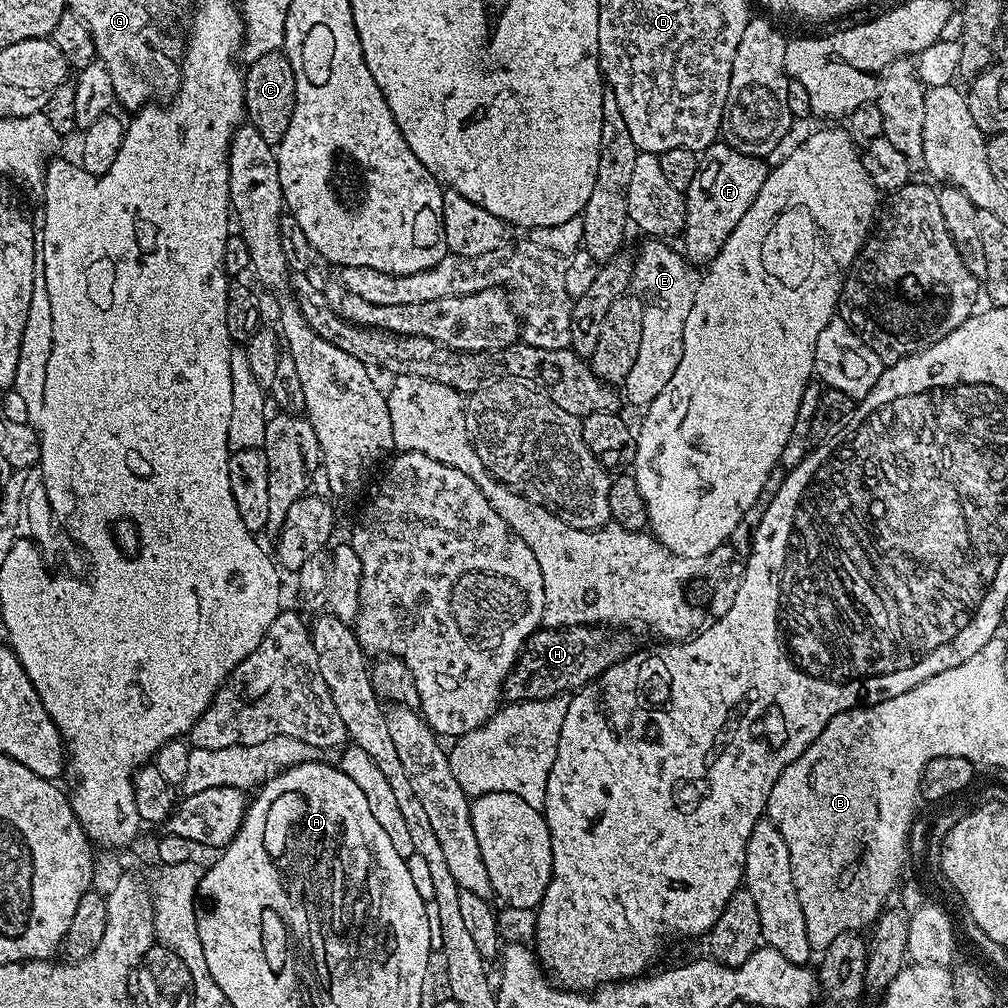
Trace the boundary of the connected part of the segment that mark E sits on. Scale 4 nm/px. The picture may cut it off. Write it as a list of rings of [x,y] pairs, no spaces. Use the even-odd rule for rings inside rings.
[[[648,238],[635,257],[632,283],[635,295],[644,307],[642,318],[642,342],[639,343],[638,358],[634,368],[622,385],[623,395],[632,404],[647,406],[651,400],[662,394],[666,382],[674,378],[678,362],[684,353],[684,331],[690,315],[690,306],[696,301],[698,272],[679,251],[671,248],[671,243],[660,238]]]

